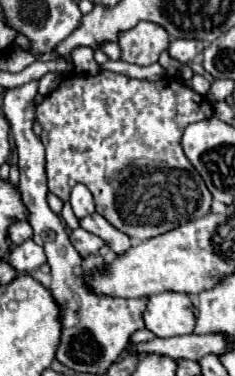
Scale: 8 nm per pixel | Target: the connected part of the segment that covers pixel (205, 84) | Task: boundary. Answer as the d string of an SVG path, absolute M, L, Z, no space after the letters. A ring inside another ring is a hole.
M193 75L189 81L185 81L185 85L191 87L193 91L197 91L199 95L205 95L207 89L209 89L209 81L205 77L201 77L201 75Z

